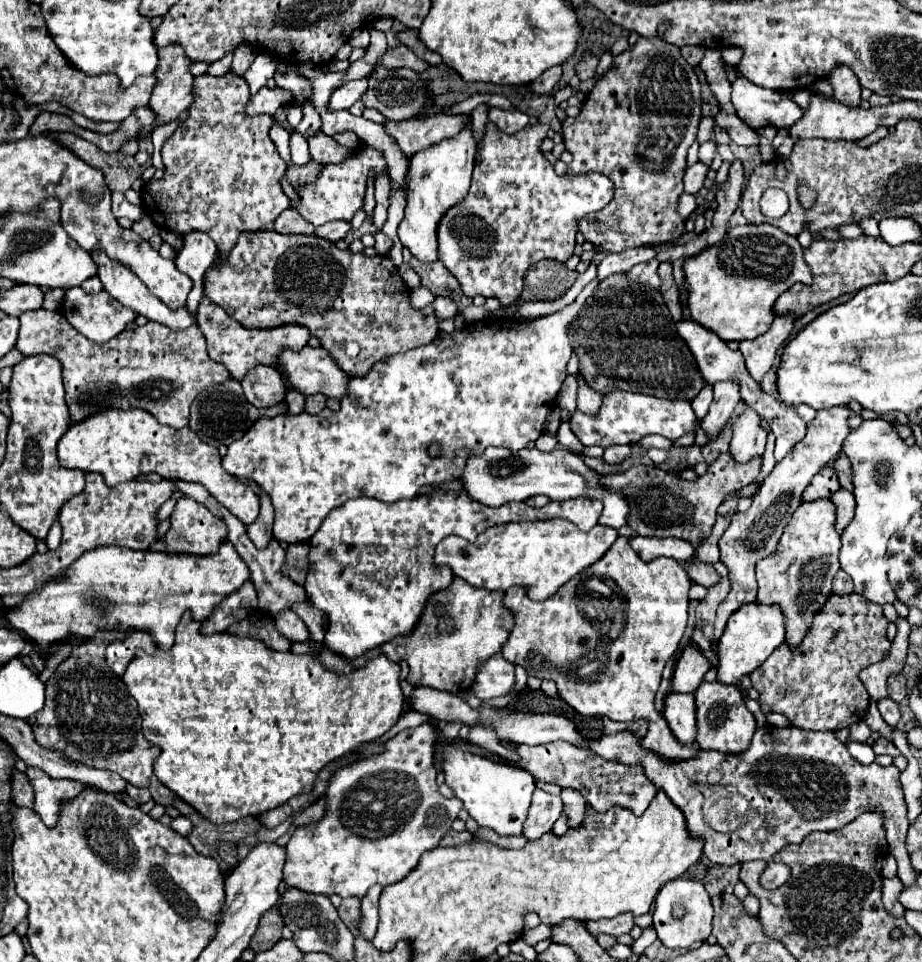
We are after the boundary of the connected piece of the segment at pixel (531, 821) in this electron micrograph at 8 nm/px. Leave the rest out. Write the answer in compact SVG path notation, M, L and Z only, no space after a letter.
M536 789L528 811L528 823L524 825L524 837L538 839L544 833L548 833L556 823L556 819L562 815L562 811L564 811L564 805L560 797L550 795L542 789Z

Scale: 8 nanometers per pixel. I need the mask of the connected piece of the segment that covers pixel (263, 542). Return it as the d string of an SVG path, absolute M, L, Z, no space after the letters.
M256 485L254 489L258 493L258 497L262 497L262 507L260 507L260 515L258 519L248 525L248 537L252 539L252 543L258 549L264 549L268 545L268 541L272 539L272 521L274 521L274 509L270 503L270 497L264 493L264 489L260 489L260 485Z

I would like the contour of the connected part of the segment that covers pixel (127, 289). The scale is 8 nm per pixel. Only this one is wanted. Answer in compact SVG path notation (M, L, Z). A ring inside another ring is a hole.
M94 249L90 255L92 255L94 263L98 265L98 277L100 277L102 285L104 285L104 291L108 291L108 293L110 293L116 301L120 301L124 307L132 309L134 313L138 313L138 315L142 315L142 317L146 317L146 319L150 319L150 321L156 321L156 323L166 325L166 327L170 327L172 331L180 331L180 329L188 329L188 327L196 325L196 317L188 311L188 307L182 307L182 309L176 309L176 311L168 309L158 297L154 297L154 295L148 291L148 287L146 287L130 269L126 269L126 267L120 265L118 261L108 259L108 255L106 255L102 249Z

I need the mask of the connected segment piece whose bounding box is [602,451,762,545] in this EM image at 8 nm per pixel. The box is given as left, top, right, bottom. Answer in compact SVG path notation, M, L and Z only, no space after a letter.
M720 453L714 463L708 465L706 475L696 477L694 481L686 481L676 473L662 471L650 465L636 465L628 471L602 475L604 485L608 489L620 489L628 497L632 505L632 517L628 517L628 525L636 535L652 535L652 537L678 537L688 539L692 545L698 545L712 531L716 511L724 501L726 493L734 493L746 485L750 485L762 467L762 457L754 457L748 463L734 461L732 453Z

